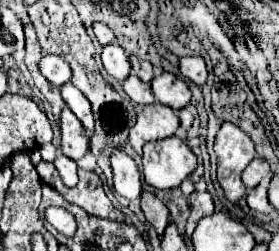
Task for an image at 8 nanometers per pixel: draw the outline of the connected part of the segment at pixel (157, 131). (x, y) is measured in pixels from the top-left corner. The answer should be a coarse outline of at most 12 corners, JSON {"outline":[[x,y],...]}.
{"outline":[[149,104],[129,132],[129,144],[169,138],[179,118],[169,106]]}

